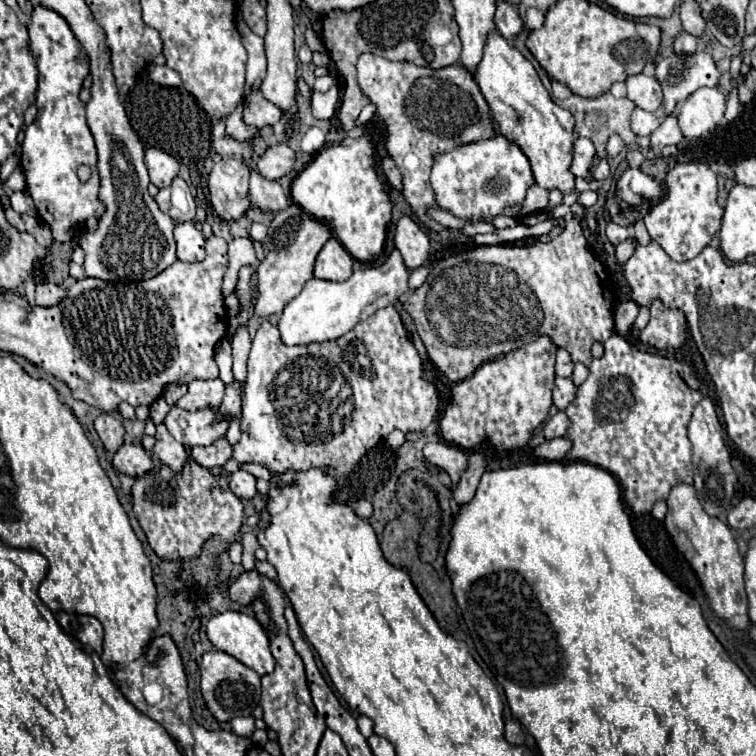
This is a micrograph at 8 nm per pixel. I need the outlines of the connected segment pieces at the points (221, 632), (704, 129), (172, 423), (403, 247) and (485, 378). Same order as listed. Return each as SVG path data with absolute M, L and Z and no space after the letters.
M243 612L217 614L207 622L207 636L217 650L231 654L241 664L255 670L259 676L271 674L275 670L275 658L271 656L271 650L269 650L269 638L267 638L265 630L261 628L261 624L257 622L255 616L249 616Z
M699 88L679 108L677 122L687 140L697 140L713 132L725 112L725 96L717 88Z
M173 406L167 414L165 422L171 432L171 436L181 442L185 448L193 446L209 446L223 438L229 430L229 418L223 414L219 416L219 408L201 408L195 412L181 410L179 406Z
M403 216L397 222L395 246L401 252L403 262L405 262L405 266L407 266L409 272L413 272L413 270L429 264L429 250L431 250L429 236L409 216Z
M541 336L539 340L525 344L519 350L513 350L497 360L481 364L473 376L469 376L463 382L457 382L451 390L451 400L445 406L445 412L439 420L441 438L447 444L463 448L465 452L505 452L527 446L529 438L533 436L533 430L547 418L549 408L553 406L551 388L555 380L555 350L557 346L553 346L551 340L547 340L547 336Z

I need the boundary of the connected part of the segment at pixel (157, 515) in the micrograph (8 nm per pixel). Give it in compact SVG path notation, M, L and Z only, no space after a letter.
M187 456L181 472L173 472L169 466L159 466L157 472L147 472L145 476L135 478L131 490L133 512L137 514L149 546L161 560L195 558L209 540L215 540L217 550L225 552L229 544L237 540L245 522L245 506L229 490L229 480L229 474L215 474L197 464L191 456Z

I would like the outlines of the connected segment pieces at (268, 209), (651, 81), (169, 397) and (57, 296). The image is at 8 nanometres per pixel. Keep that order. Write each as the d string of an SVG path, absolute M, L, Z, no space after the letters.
M251 170L249 196L251 196L251 208L261 210L263 214L281 212L281 210L285 210L289 206L289 198L285 196L281 184L265 180L255 170Z
M645 74L629 76L625 80L625 86L627 86L627 98L635 106L639 106L643 110L649 110L649 112L659 108L661 100L663 100L663 94L661 94L659 82L653 76L645 76Z
M175 382L175 384L169 384L167 388L165 388L165 392L163 392L163 398L165 398L165 402L167 404L175 404L181 396L185 396L187 394L187 384L185 382Z
M39 284L39 286L37 286L37 296L35 296L35 300L37 300L39 306L49 308L49 306L59 304L59 302L65 298L65 294L67 294L67 292L65 292L61 286L57 286L57 284Z

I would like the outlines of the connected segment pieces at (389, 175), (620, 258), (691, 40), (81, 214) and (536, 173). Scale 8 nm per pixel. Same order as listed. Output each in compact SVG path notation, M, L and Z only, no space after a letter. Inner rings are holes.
M383 158L383 160L381 160L381 168L383 168L383 174L385 174L385 178L389 180L389 184L391 184L395 190L401 192L401 190L403 190L403 176L401 176L397 164L395 164L391 158Z
M627 238L625 242L621 242L621 244L615 248L615 254L617 254L617 264L621 264L621 266L623 266L623 264L629 260L629 256L631 256L633 248L635 248L635 240L633 240L633 238Z
M681 30L677 36L675 36L675 42L673 42L673 50L675 52L683 52L683 54L691 54L697 50L697 38L685 30Z
M35 8L29 22L31 52L39 54L39 88L37 88L37 118L35 128L25 130L21 144L21 168L27 182L27 192L37 206L41 218L53 232L57 242L69 242L87 218L101 218L105 204L99 200L99 170L93 134L85 122L85 104L79 100L79 90L89 74L89 60L75 40L67 22L47 8ZM77 166L91 166L91 178L83 184L77 178Z
M497 30L489 32L483 58L473 70L473 80L479 84L491 112L493 122L497 126L497 132L505 136L509 142L517 144L521 152L527 156L535 182L545 188L557 188L561 192L573 190L573 176L569 172L571 164L571 144L575 140L573 136L573 116L571 112L559 108L555 102L551 102L549 92L531 62L513 48Z

